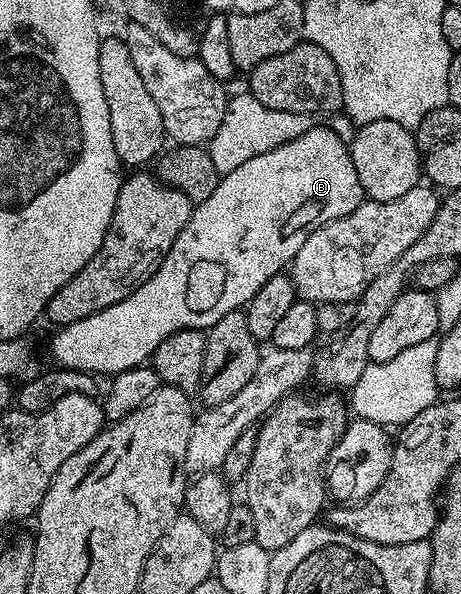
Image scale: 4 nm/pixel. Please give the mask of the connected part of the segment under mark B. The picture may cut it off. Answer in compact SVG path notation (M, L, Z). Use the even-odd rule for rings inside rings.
M316 125L313 129L308 130L305 128L298 135L298 139L290 139L290 143L282 143L278 147L274 147L274 151L266 151L266 155L254 155L254 159L242 163L242 167L234 167L234 171L223 174L218 187L214 187L214 195L210 195L210 199L199 202L193 208L190 223L186 223L186 227L182 227L182 235L178 235L178 239L174 239L174 247L170 247L170 251L164 256L162 263L154 271L154 275L150 279L146 279L146 283L142 283L130 296L122 299L122 303L114 303L86 319L78 319L78 323L70 323L57 332L60 334L52 341L52 353L56 356L55 364L66 369L81 369L97 375L103 375L103 373L115 375L124 373L128 369L141 368L151 358L152 352L170 335L183 329L207 331L214 323L218 323L218 319L222 319L222 315L243 310L249 299L258 291L258 287L262 287L262 283L266 283L266 279L270 279L276 273L285 272L286 267L291 266L294 255L298 255L302 243L306 243L306 239L310 239L313 231L334 219L350 215L350 211L357 209L365 199L362 184L359 183L358 174L354 167L354 159L351 158L349 142L343 141L334 130L327 129L324 125Z

